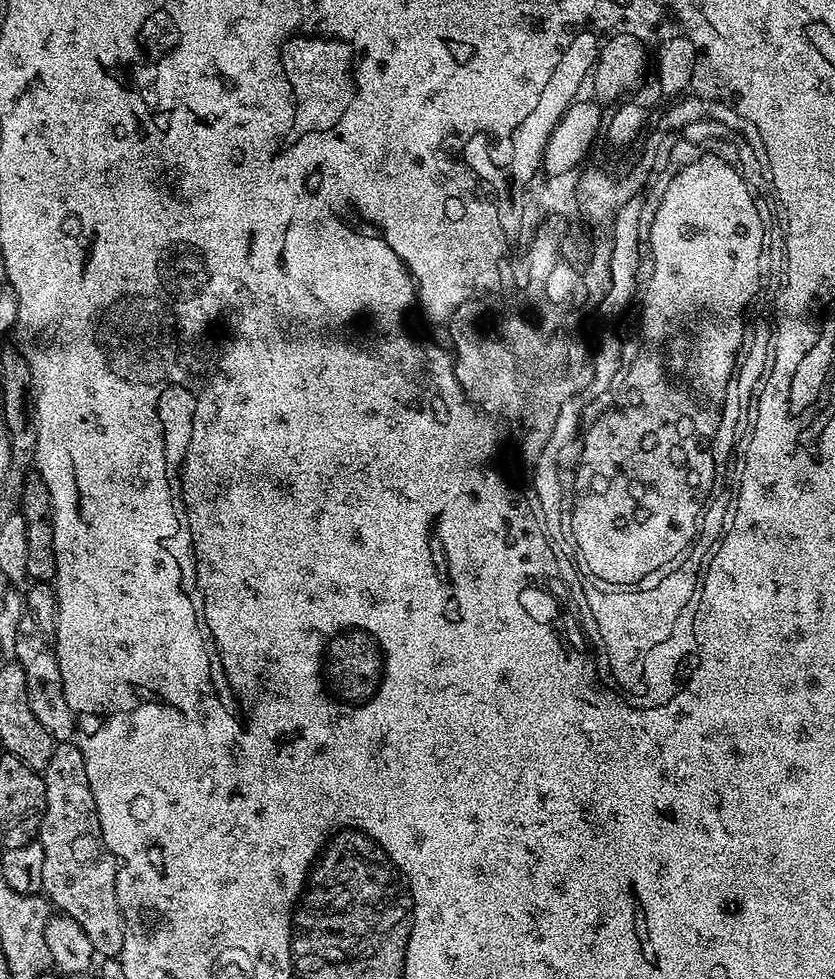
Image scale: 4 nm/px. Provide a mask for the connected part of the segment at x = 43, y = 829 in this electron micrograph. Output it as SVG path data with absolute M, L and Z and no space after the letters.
M60 742L52 749L50 762L42 770L46 786L46 810L40 823L38 839L42 846L42 854L46 858L42 862L42 892L49 901L60 900L59 911L70 915L78 926L90 938L93 953L100 958L119 957L124 941L124 919L118 910L116 897L116 865L115 856L109 852L102 838L102 830L98 822L98 810L94 802L94 794L86 778L86 762L82 758L82 750L75 742Z

